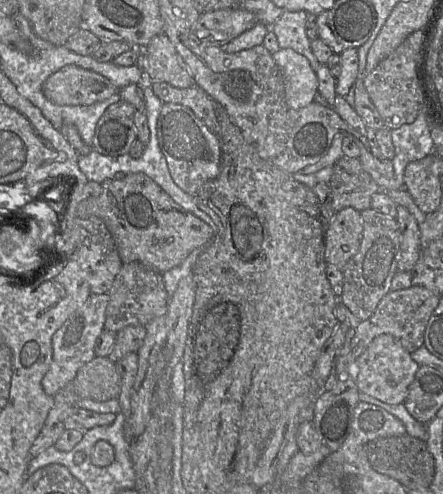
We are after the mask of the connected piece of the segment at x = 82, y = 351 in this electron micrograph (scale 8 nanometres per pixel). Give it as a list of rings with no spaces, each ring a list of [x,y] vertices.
[[[91,294],[87,301],[75,310],[52,336],[53,356],[50,367],[42,379],[44,391],[54,396],[62,388],[72,383],[78,370],[96,357],[95,344],[105,330],[108,294]]]

